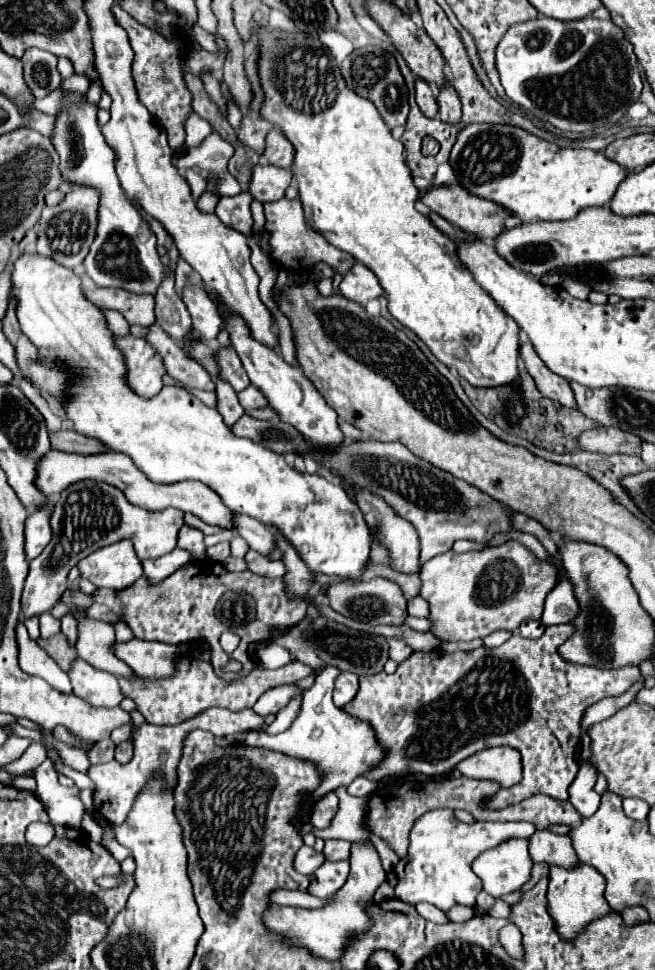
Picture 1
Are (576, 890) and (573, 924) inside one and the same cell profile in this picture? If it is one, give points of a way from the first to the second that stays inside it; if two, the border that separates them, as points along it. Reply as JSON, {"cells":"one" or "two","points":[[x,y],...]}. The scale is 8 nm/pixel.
{"cells":"one","points":[[576,907]]}

